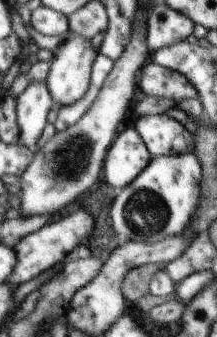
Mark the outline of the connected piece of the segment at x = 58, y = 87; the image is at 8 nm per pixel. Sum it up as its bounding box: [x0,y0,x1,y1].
[45,35,97,107]

